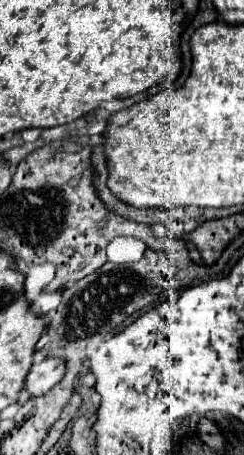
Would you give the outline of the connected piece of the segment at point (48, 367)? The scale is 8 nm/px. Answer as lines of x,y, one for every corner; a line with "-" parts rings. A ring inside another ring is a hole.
48,357
38,365
32,365
28,377
26,377
26,385
24,391
34,399
34,397
42,397
44,393
48,393
64,375
64,361
56,359
56,357

